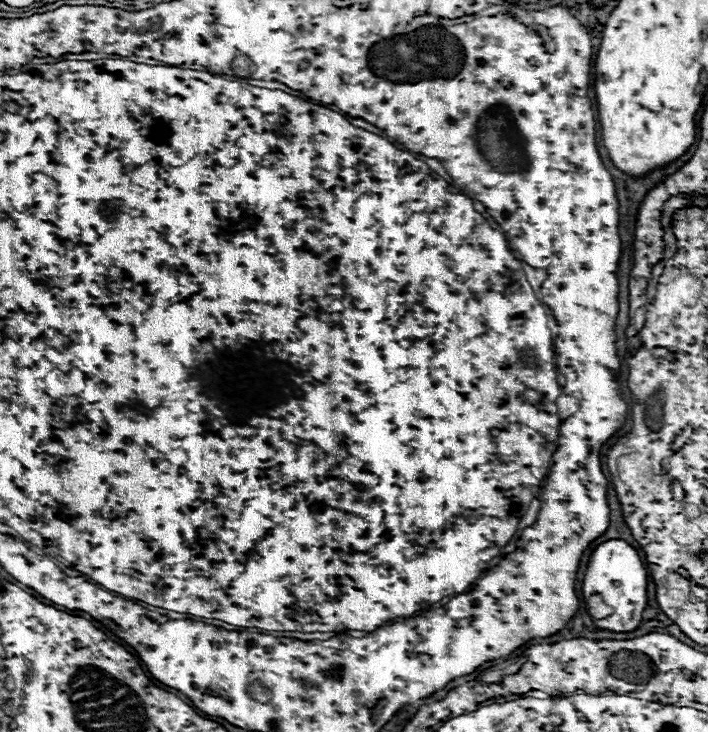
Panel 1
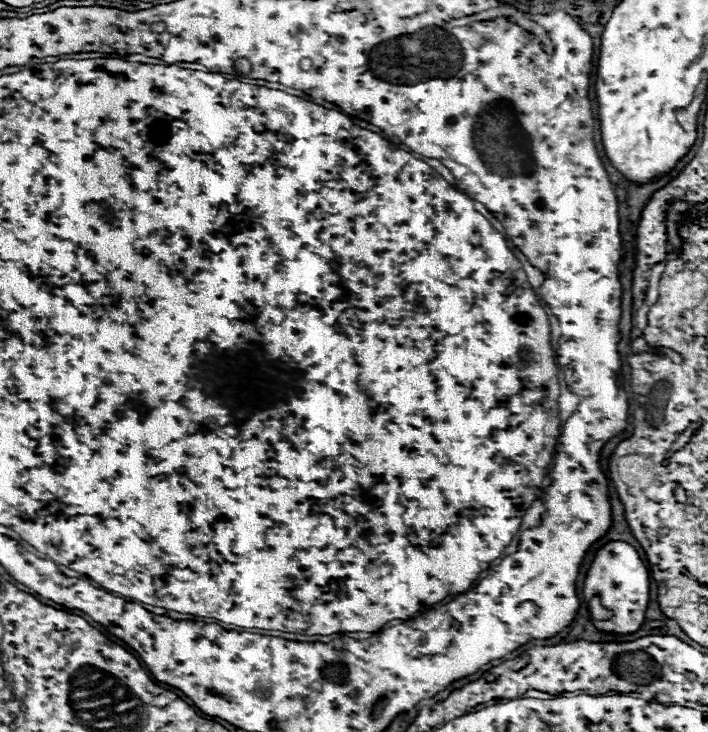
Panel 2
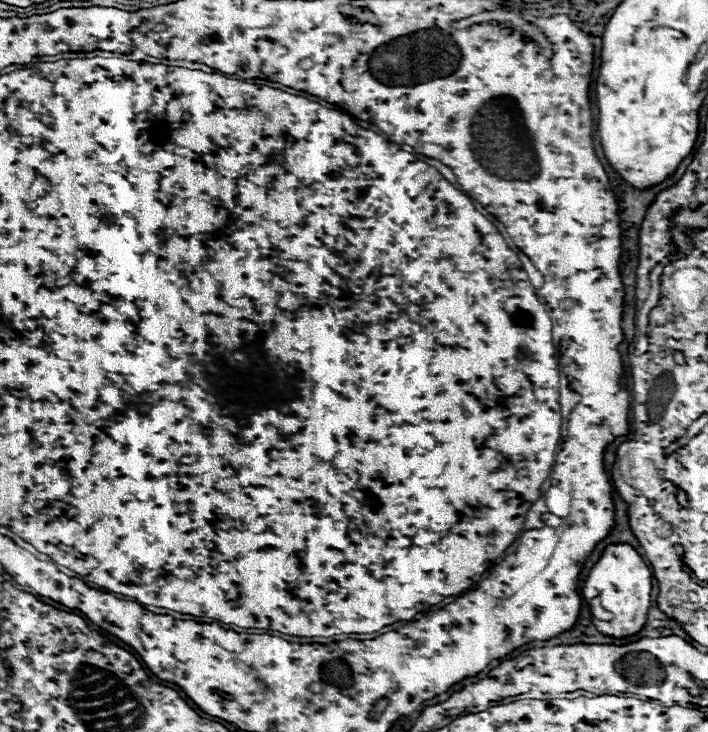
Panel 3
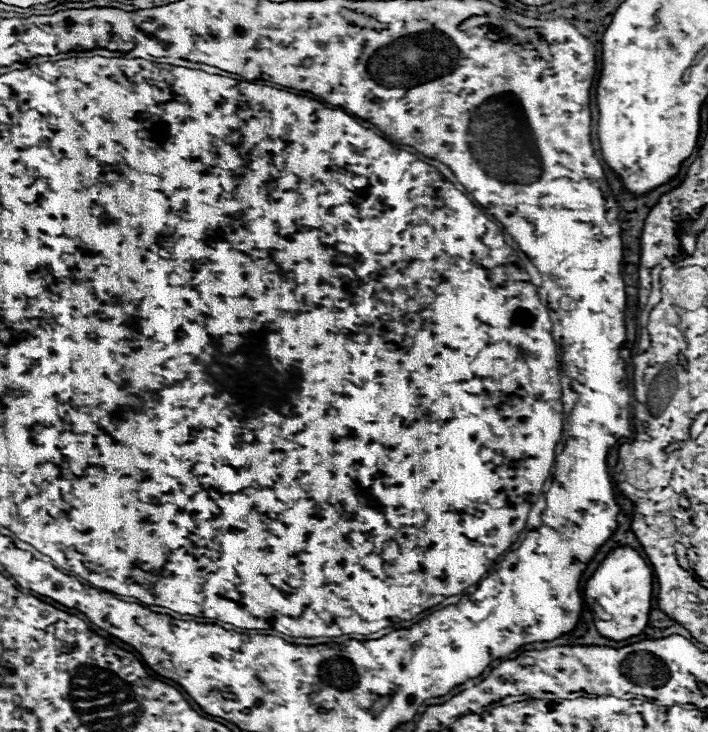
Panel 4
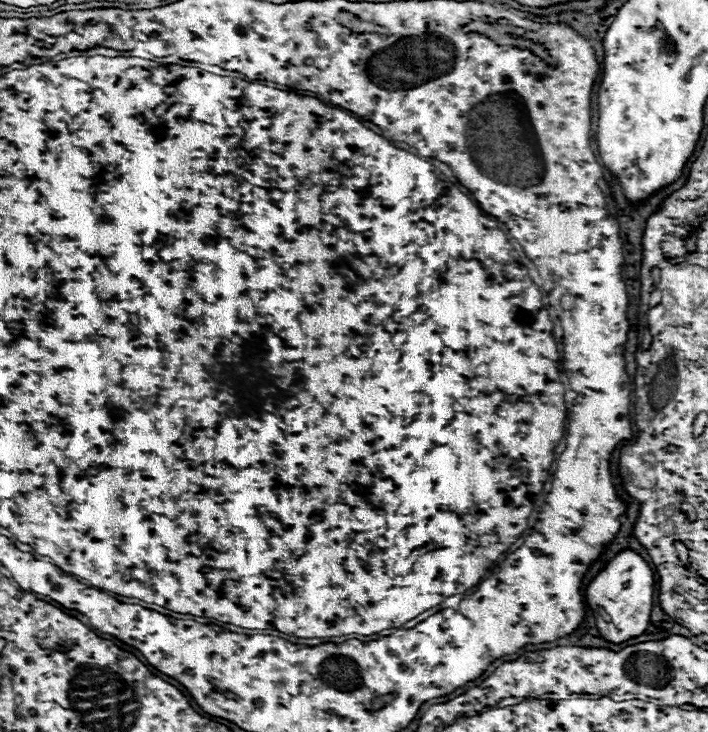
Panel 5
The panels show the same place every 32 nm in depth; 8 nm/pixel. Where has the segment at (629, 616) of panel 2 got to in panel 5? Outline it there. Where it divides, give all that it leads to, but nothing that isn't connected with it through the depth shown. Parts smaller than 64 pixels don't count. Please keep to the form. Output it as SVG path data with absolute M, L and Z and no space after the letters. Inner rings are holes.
M632 550L620 552L608 566L596 574L596 578L588 584L586 600L590 606L600 606L612 622L596 622L600 636L608 642L620 644L630 638L636 638L646 632L650 624L652 612L652 596L654 596L654 572L648 562Z

